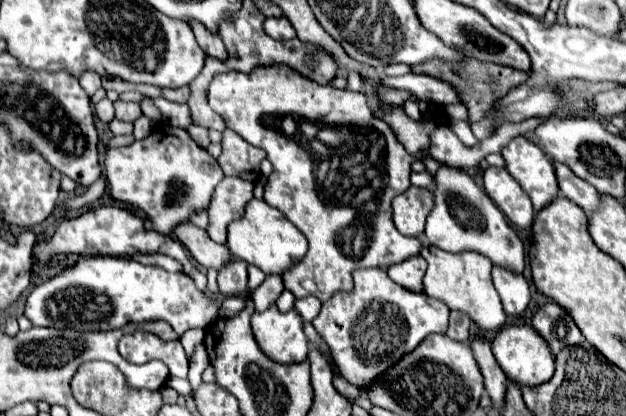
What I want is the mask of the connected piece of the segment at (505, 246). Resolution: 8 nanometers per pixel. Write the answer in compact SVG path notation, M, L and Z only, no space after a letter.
M442 164L434 174L434 208L426 222L426 240L432 246L438 246L446 252L464 252L476 250L492 260L492 264L500 264L512 268L516 272L524 270L524 246L518 234L510 228L500 208L490 200L482 186L476 184L474 176L466 170Z

